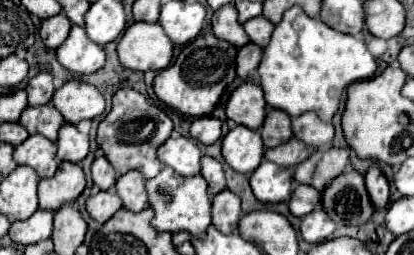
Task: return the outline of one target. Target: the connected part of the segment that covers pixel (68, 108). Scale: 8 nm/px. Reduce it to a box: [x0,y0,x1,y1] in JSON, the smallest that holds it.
[53,82,105,124]

